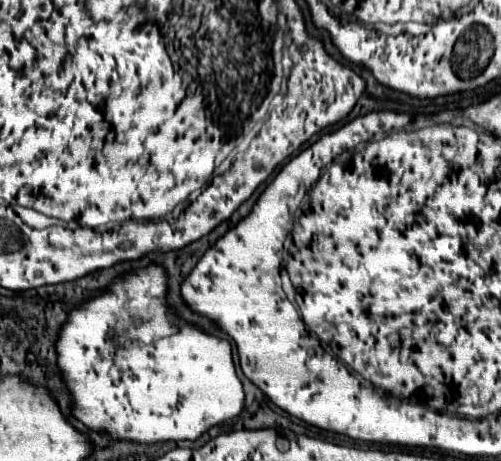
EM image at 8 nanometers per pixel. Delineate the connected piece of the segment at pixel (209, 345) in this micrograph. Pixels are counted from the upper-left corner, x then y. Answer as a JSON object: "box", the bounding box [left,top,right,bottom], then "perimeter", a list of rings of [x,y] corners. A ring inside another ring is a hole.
{"box":[57,266,245,444],"perimeter":[[[149,266],[145,270],[135,270],[123,276],[121,282],[113,284],[111,294],[91,298],[91,302],[75,308],[71,320],[59,332],[57,342],[59,368],[63,370],[65,382],[73,394],[75,418],[93,430],[103,430],[115,438],[137,444],[153,444],[161,440],[195,440],[211,426],[235,418],[243,410],[245,400],[243,386],[231,360],[230,341],[205,334],[195,326],[184,326],[181,318],[166,304],[166,274],[164,268]],[[154,305],[157,309],[155,313],[160,313],[162,309],[162,320],[135,319],[145,314],[145,308]]]}

